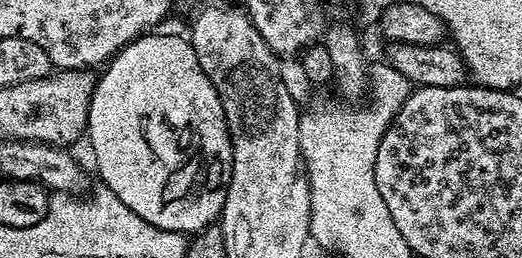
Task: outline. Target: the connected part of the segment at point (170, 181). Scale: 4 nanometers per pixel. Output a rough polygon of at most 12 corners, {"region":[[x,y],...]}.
{"region":[[151,31],[98,74],[86,140],[153,227],[220,220],[231,151],[168,147]]}

